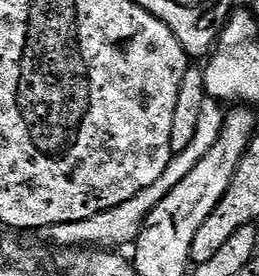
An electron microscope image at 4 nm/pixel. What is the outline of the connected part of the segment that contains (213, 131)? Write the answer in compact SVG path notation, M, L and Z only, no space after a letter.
M207 95L203 101L202 114L199 115L198 130L195 131L190 146L185 151L174 154L167 165L167 169L159 175L154 184L145 187L143 191L139 191L138 195L132 196L128 201L119 203L118 207L109 208L91 219L76 220L73 223L52 224L51 227L36 230L36 237L39 237L45 243L51 243L55 246L55 249L96 247L115 251L134 244L141 230L144 229L147 215L198 166L199 161L214 147L225 122L225 114L224 106Z

